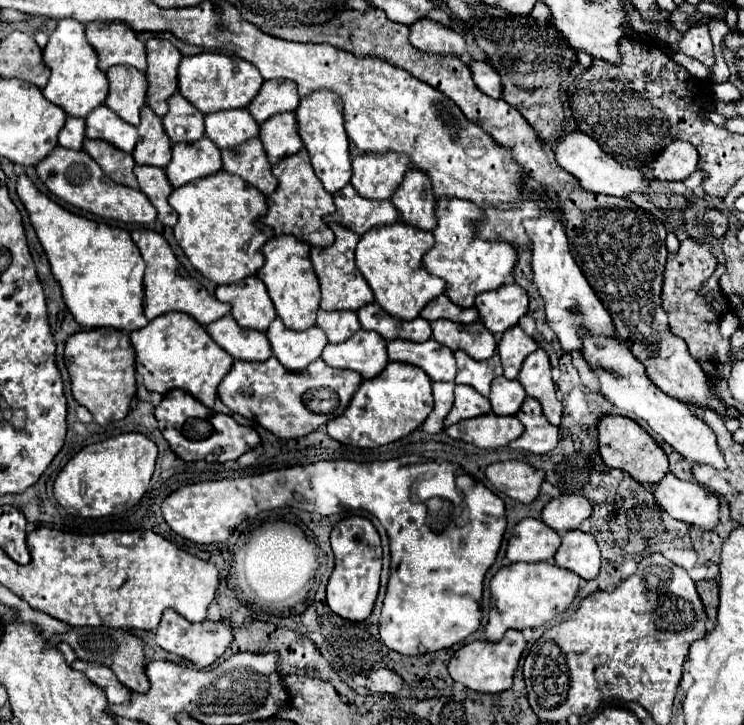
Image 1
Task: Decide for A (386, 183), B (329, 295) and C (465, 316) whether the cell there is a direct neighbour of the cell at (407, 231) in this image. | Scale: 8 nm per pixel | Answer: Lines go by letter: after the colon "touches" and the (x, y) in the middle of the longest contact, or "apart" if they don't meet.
A: apart
B: touches (361, 272)
C: touches (429, 301)

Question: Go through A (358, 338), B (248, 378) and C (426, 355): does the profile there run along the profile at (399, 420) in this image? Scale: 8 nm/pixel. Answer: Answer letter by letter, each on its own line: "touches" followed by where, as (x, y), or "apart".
A: touches (376, 374)
B: touches (348, 404)
C: touches (414, 367)

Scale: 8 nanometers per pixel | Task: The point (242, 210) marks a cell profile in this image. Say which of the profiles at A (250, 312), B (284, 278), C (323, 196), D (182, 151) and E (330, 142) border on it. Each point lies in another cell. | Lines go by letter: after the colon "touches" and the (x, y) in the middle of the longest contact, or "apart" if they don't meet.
A: touches (237, 281)
B: touches (262, 256)
C: touches (262, 216)
D: touches (197, 178)
E: apart

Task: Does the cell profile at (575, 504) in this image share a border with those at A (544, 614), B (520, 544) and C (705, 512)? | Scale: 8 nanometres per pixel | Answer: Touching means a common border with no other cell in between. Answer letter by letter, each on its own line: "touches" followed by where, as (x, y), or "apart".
A: apart
B: touches (550, 527)
C: apart

